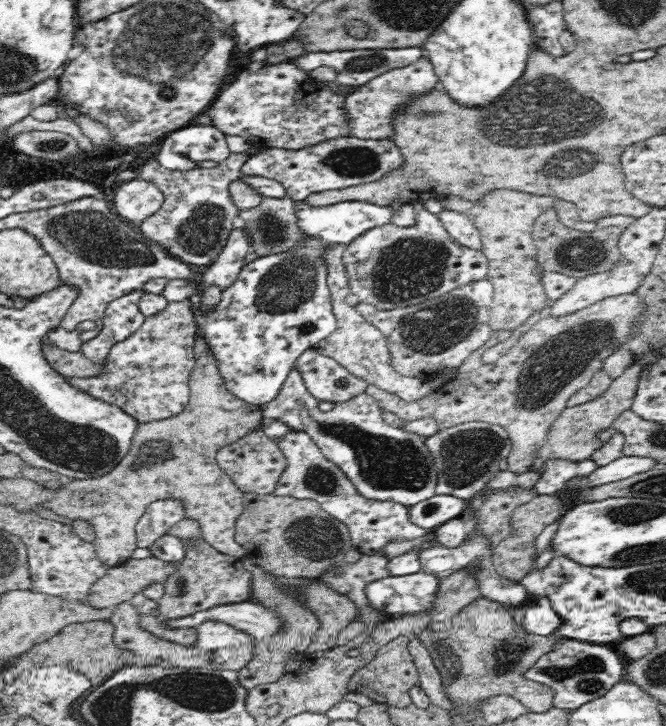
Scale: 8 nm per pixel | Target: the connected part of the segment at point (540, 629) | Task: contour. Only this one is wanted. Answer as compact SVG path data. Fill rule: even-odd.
M540 596L535 598L532 607L526 610L522 629L528 633L546 636L556 632L562 624L564 619L554 611L549 598Z

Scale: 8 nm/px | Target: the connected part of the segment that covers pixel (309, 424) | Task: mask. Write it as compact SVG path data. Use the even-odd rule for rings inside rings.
M291 368L278 396L260 410L264 417L281 420L292 431L308 433L323 455L337 464L345 478L367 499L398 502L411 507L435 495L438 472L426 447L426 436L391 427L385 422L378 402L366 393L334 403L330 412L321 412L319 404L304 385L300 371Z

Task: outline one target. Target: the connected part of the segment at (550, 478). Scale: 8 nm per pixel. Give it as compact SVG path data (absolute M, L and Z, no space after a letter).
M552 459L544 464L544 472L540 472L540 480L535 482L534 491L538 496L551 496L562 491L572 478L584 478L598 468L598 463L590 459L580 462Z

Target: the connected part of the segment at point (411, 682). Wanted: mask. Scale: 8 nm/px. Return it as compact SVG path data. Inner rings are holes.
M398 636L392 642L381 646L372 662L352 674L348 682L348 692L365 694L376 703L386 703L392 707L404 708L412 704L409 692L411 688L419 684L419 676L414 659L408 651L411 640L412 637L409 636Z

